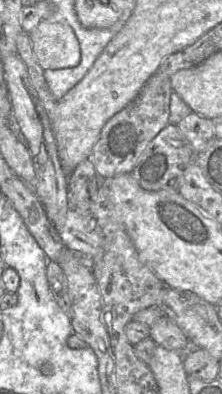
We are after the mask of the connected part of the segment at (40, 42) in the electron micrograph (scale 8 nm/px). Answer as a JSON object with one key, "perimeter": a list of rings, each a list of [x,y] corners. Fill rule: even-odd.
{"perimeter":[[[40,22],[30,33],[30,39],[37,61],[44,70],[71,68],[80,62],[79,41],[67,24]]]}

